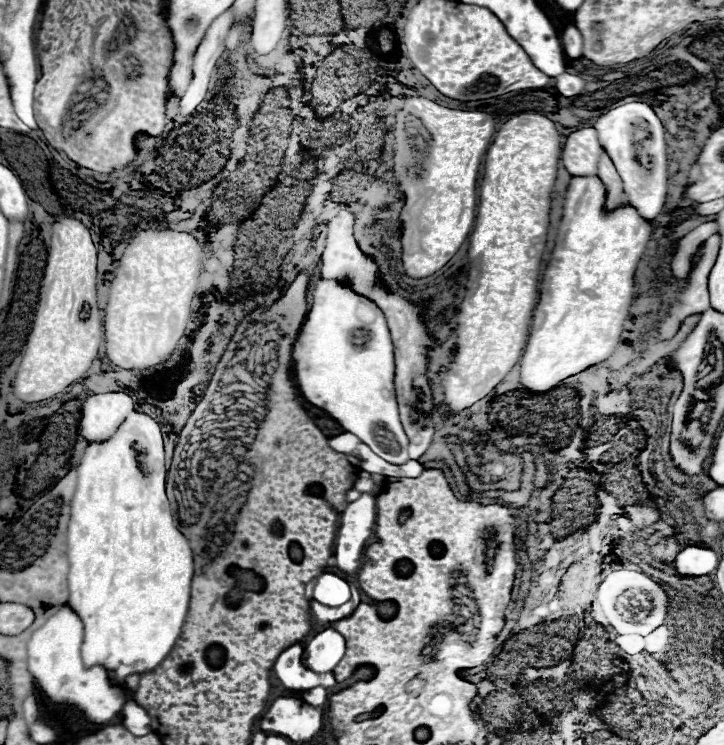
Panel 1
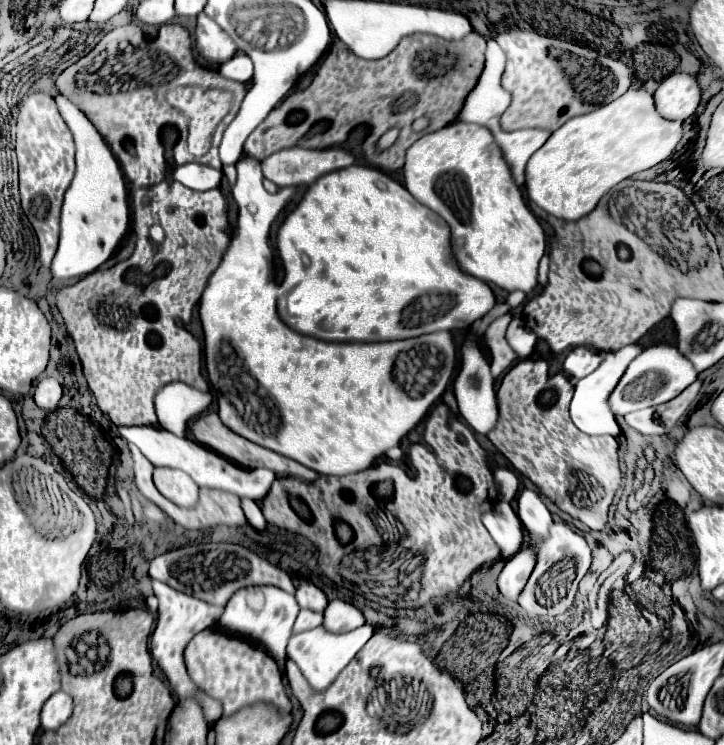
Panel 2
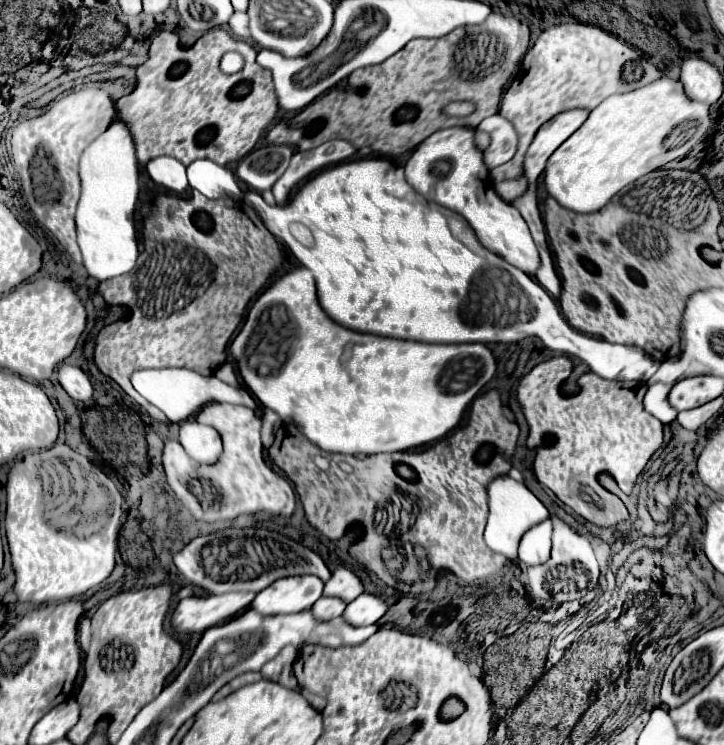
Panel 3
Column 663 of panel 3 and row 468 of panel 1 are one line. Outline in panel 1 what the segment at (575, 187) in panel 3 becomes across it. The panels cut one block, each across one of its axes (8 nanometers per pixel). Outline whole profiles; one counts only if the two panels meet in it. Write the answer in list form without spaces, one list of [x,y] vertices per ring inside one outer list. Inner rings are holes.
[[[130,412],[130,416],[122,422],[122,426],[114,432],[114,436],[110,436],[110,440],[106,442],[90,442],[86,446],[86,452],[78,464],[78,484],[76,484],[76,492],[74,492],[74,500],[72,500],[72,516],[70,516],[70,524],[68,524],[68,562],[70,562],[70,572],[68,572],[68,592],[70,592],[70,606],[78,612],[78,616],[84,622],[84,644],[82,644],[82,658],[84,664],[92,666],[92,664],[102,664],[106,666],[110,678],[116,684],[124,684],[124,678],[128,674],[134,672],[146,672],[156,668],[166,654],[172,650],[174,642],[180,636],[186,612],[188,612],[188,602],[190,602],[190,586],[192,586],[192,576],[194,576],[194,556],[192,556],[192,548],[190,542],[186,540],[186,536],[182,536],[182,532],[176,528],[174,518],[172,518],[172,510],[170,510],[170,502],[166,496],[166,466],[164,466],[166,458],[164,458],[164,440],[162,440],[162,430],[160,424],[150,418],[144,412]]]

